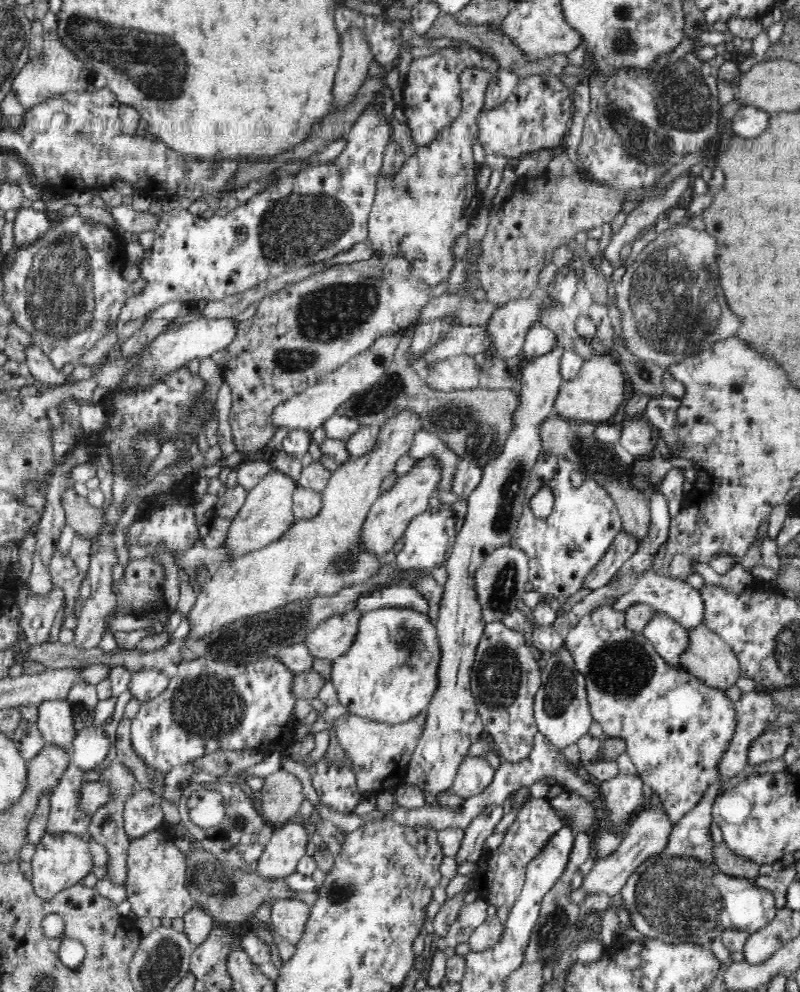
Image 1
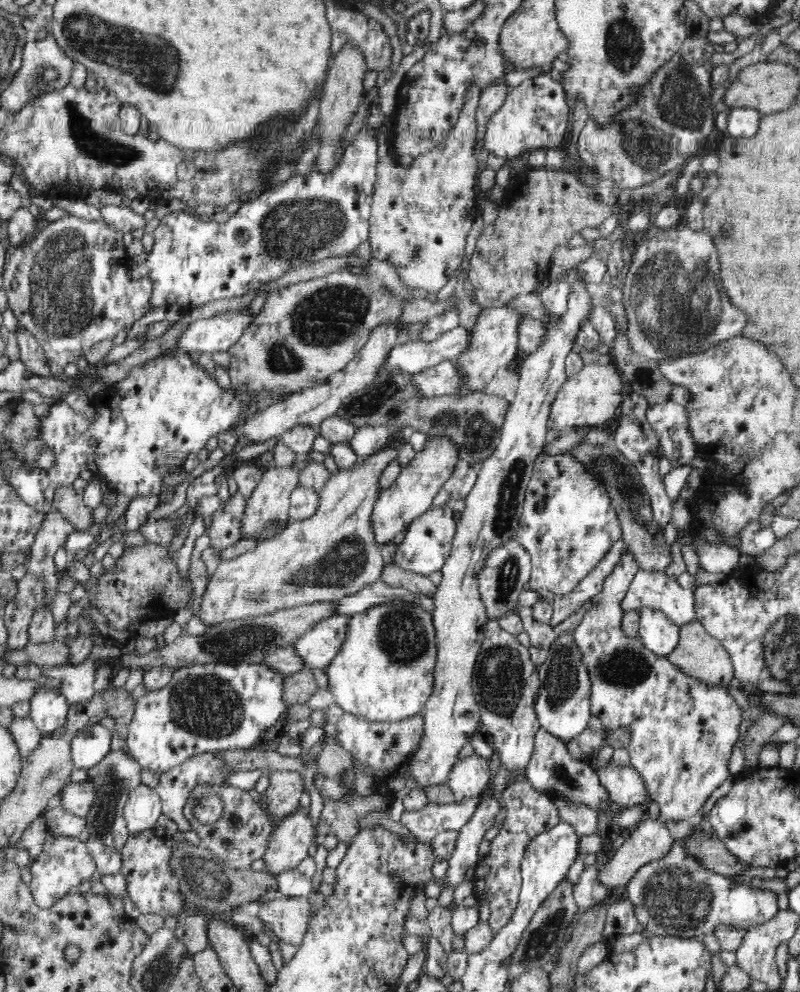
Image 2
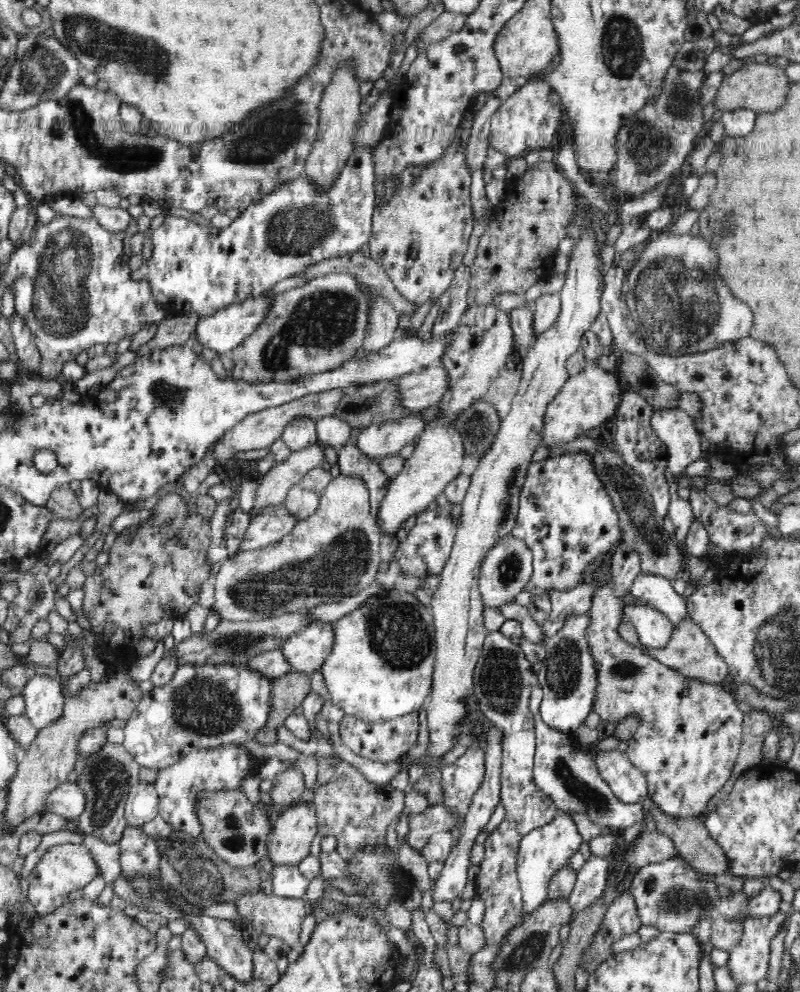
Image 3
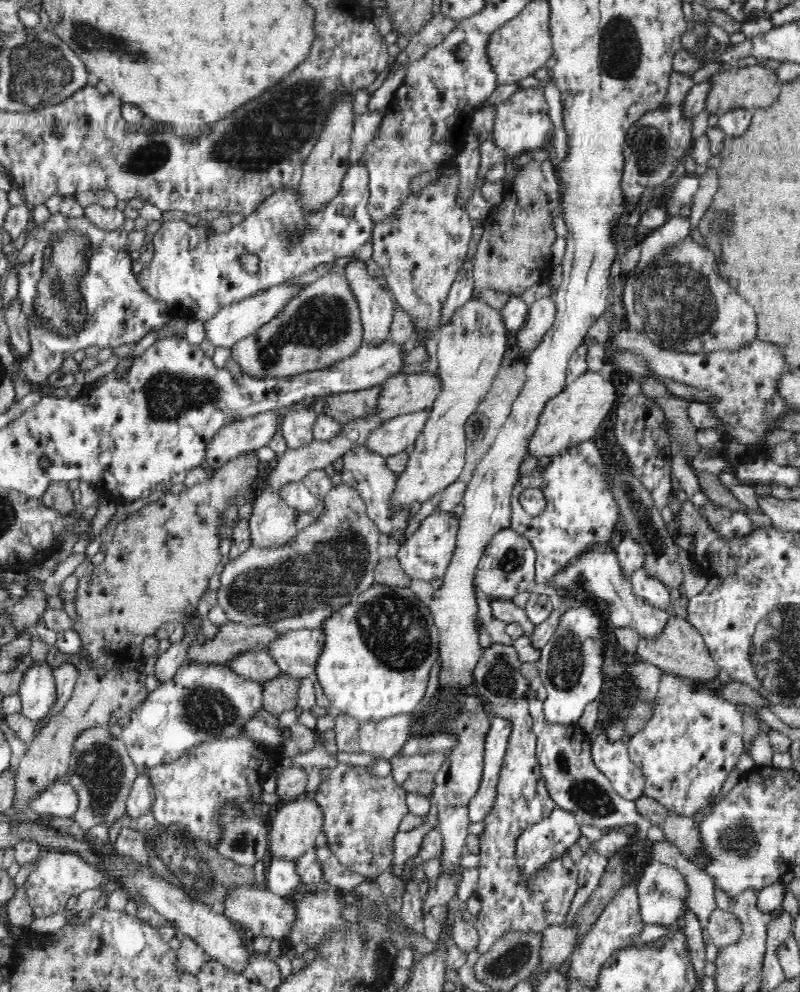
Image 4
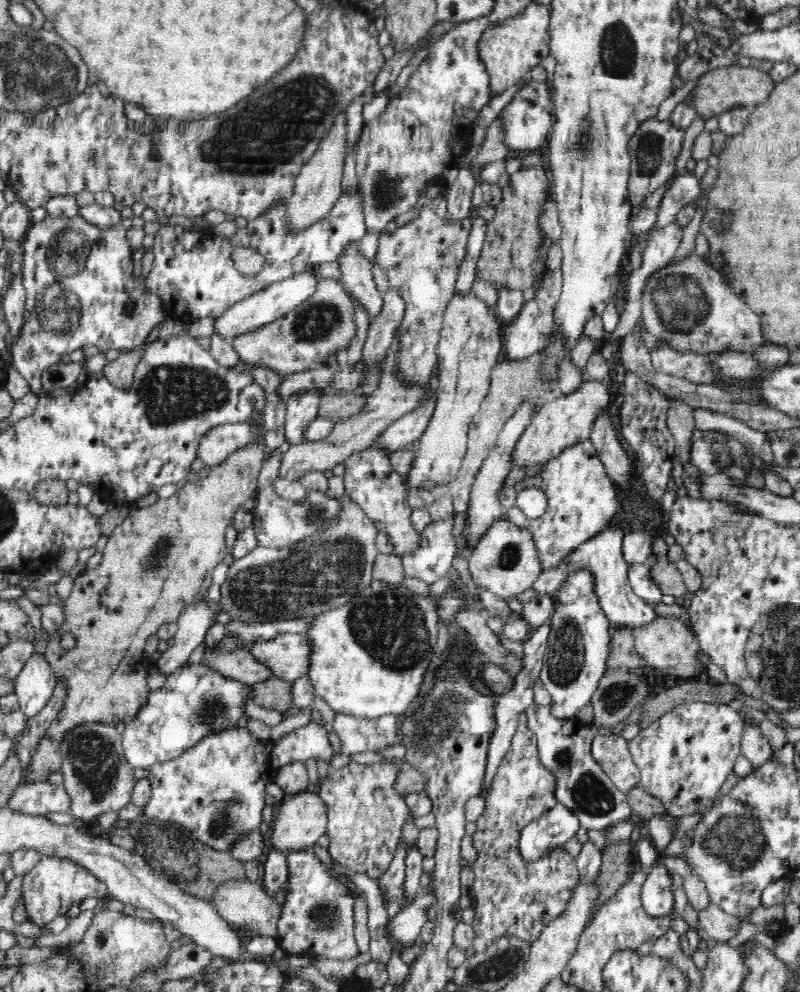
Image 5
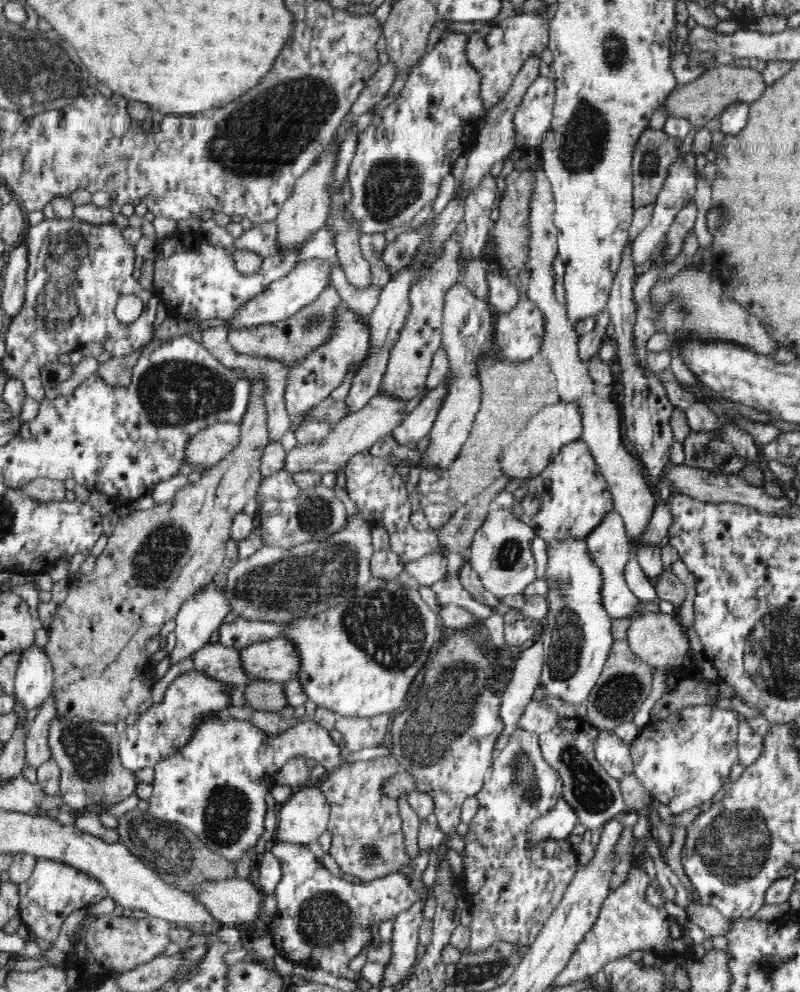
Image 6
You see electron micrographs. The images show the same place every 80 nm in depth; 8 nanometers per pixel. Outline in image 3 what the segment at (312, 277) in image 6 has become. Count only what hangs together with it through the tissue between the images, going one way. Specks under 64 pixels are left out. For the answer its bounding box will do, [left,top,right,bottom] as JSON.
[191,295,270,353]

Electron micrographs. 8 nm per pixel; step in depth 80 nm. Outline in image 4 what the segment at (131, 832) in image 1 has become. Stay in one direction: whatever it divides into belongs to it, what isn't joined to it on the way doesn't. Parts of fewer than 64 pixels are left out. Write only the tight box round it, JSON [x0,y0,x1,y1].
[126,774,156,820]

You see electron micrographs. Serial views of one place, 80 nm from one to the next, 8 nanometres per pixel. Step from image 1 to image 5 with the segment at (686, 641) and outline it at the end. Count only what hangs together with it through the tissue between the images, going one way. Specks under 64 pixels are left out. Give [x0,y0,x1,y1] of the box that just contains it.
[532,515,661,631]

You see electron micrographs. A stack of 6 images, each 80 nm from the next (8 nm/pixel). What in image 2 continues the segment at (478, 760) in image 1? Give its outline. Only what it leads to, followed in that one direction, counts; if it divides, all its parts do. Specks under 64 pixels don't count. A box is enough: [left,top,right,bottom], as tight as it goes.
[447,753,491,802]

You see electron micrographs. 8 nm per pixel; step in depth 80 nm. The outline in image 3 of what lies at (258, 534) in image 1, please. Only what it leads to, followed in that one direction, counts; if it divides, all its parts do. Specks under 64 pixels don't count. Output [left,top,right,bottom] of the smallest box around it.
[249,443,325,518]

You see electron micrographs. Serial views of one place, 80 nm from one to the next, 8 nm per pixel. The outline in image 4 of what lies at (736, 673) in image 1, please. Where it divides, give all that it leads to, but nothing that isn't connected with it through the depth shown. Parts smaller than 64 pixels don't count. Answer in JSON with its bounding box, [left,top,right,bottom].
[634,618,720,683]

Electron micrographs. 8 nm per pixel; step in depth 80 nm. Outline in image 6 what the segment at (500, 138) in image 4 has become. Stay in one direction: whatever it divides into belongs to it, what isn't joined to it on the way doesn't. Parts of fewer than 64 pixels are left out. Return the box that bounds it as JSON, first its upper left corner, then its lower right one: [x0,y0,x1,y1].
[513,75,555,149]

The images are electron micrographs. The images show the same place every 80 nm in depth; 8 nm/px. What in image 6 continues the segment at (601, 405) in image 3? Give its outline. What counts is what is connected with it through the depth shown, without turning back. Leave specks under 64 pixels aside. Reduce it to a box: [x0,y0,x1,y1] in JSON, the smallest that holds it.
[498,401,583,483]

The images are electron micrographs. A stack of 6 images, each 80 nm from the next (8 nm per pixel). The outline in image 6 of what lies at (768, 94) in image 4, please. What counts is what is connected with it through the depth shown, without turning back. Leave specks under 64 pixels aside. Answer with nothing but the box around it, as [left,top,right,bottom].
[660,65,764,134]

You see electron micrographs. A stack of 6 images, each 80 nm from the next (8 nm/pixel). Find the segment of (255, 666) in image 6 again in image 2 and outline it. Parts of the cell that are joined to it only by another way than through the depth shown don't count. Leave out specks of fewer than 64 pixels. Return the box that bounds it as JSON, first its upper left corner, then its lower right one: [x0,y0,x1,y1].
[294,613,352,669]

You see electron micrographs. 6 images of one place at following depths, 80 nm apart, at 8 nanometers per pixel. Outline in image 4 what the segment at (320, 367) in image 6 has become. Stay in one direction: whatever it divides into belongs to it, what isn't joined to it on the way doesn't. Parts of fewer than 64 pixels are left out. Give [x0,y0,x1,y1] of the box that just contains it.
[281,401,317,449]

